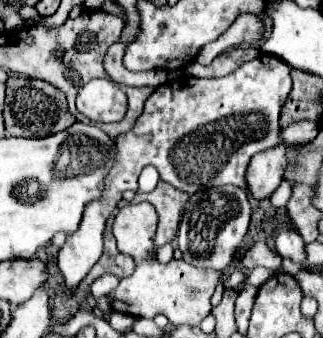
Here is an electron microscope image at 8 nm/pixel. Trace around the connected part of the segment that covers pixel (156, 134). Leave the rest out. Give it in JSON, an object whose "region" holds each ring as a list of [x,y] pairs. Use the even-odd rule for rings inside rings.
{"region":[[[260,54],[254,60],[242,64],[236,72],[228,74],[226,78],[188,78],[184,76],[182,86],[172,88],[172,82],[166,82],[154,90],[154,94],[146,100],[144,112],[140,120],[136,120],[136,126],[120,134],[118,140],[118,160],[114,168],[110,170],[110,176],[106,178],[106,196],[102,200],[96,200],[94,204],[86,206],[82,224],[74,236],[66,240],[62,250],[58,252],[58,268],[62,274],[62,282],[66,288],[76,288],[84,280],[84,276],[90,272],[90,268],[98,262],[102,256],[102,232],[106,218],[116,208],[118,200],[122,198],[124,190],[136,190],[138,188],[138,176],[146,164],[152,164],[164,182],[170,182],[182,192],[196,194],[206,188],[234,184],[246,188],[244,174],[250,158],[262,150],[274,148],[280,144],[280,112],[282,106],[292,90],[290,80],[290,66],[284,60],[278,60],[270,54]]]}

